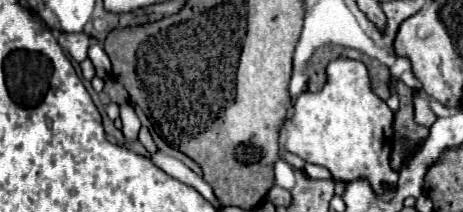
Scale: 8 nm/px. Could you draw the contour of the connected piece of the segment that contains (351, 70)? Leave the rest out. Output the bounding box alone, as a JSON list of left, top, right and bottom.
[286,57,398,195]

